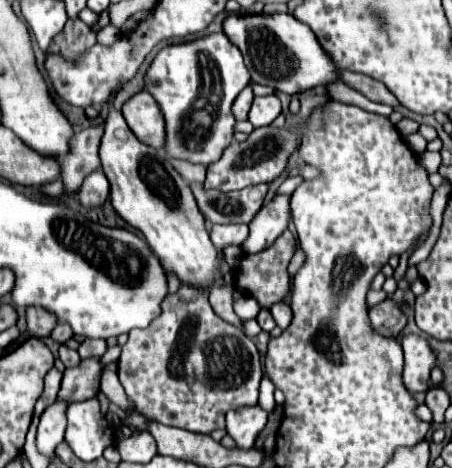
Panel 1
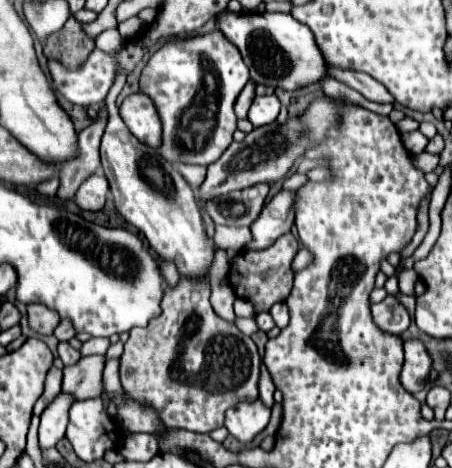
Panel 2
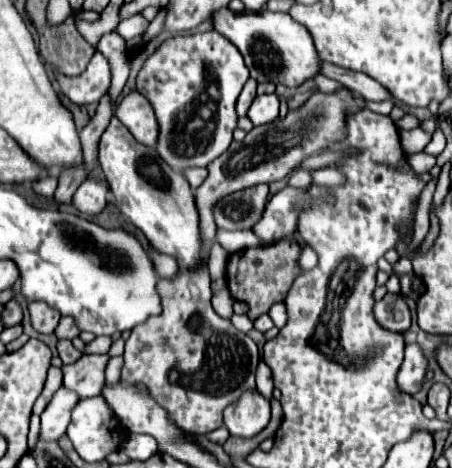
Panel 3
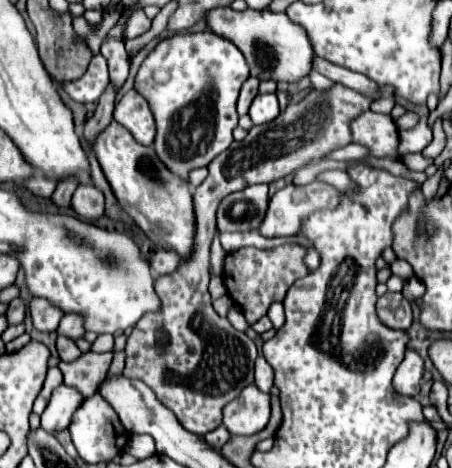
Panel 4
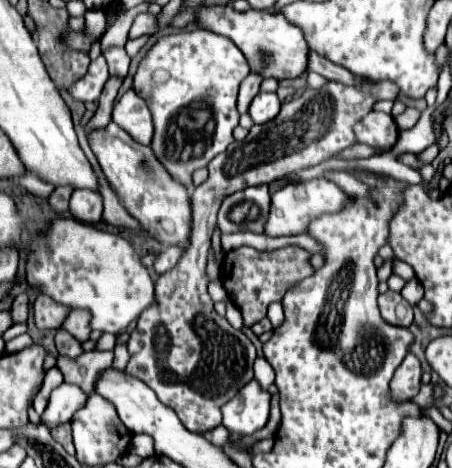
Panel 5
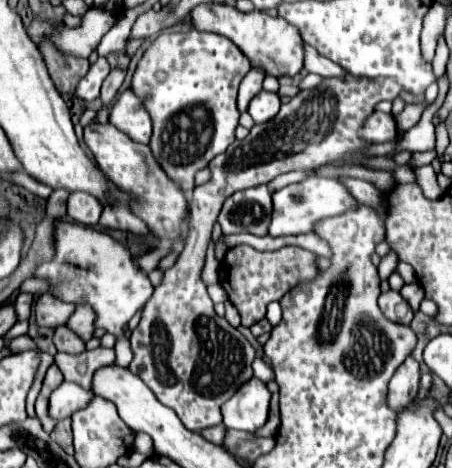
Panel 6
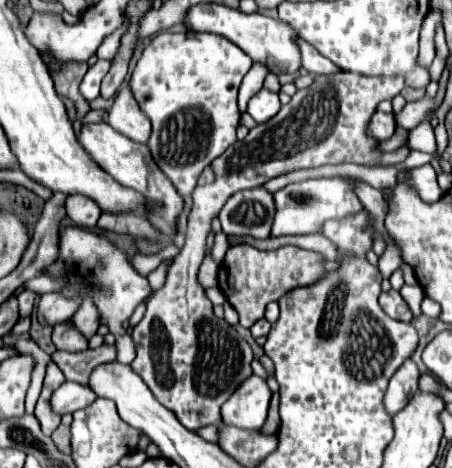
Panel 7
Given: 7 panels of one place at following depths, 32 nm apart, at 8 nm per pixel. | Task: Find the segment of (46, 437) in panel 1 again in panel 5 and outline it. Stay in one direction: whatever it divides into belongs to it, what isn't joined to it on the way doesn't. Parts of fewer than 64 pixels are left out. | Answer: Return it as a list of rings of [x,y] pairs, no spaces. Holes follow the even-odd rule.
[[[60,384],[56,390],[50,394],[48,408],[44,412],[44,422],[54,428],[62,422],[68,422],[76,410],[80,410],[86,404],[88,396],[76,388],[76,384]]]

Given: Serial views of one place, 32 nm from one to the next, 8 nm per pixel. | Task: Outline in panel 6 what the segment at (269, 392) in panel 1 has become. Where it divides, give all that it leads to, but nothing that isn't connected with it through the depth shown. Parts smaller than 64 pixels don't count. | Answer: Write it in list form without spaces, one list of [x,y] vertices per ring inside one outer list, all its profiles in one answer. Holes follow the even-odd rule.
[[[256,358],[256,360],[254,360],[254,364],[252,364],[252,368],[254,368],[254,376],[256,376],[256,378],[260,378],[262,382],[266,382],[266,384],[274,378],[272,368],[270,368],[270,366],[266,366],[266,364],[262,362],[262,358]]]

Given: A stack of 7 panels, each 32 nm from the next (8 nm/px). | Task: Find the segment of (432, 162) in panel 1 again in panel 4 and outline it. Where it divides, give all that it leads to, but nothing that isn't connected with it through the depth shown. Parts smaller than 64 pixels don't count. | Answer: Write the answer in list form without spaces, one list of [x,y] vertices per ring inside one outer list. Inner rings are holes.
[[[406,154],[406,156],[402,156],[402,162],[404,162],[410,170],[416,170],[416,172],[424,172],[424,168],[432,164],[432,160],[424,158],[422,154]]]

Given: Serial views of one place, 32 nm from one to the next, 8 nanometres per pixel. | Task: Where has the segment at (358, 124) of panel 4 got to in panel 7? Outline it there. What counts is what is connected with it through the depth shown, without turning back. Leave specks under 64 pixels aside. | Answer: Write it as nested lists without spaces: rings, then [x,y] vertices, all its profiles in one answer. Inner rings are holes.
[[[376,112],[372,116],[372,122],[368,126],[368,134],[378,138],[378,140],[386,140],[394,134],[396,130],[396,122],[394,122],[394,114],[384,114],[384,112]]]

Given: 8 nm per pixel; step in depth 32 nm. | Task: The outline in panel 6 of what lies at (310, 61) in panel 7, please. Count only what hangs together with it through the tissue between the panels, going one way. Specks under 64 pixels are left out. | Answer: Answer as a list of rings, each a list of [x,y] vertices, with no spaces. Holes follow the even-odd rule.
[[[304,44],[304,68],[308,72],[314,72],[314,74],[320,74],[320,76],[336,76],[336,78],[342,78],[346,76],[344,68],[340,68],[338,64],[334,64],[332,60],[320,56],[312,46]]]

